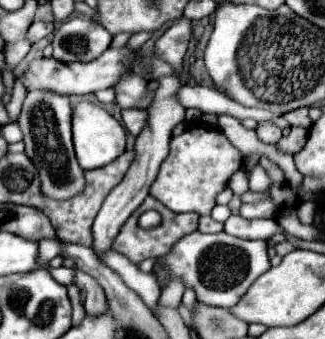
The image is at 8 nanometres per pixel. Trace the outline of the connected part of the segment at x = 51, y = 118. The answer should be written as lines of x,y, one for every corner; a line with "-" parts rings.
28,90
22,114
18,118
18,126
24,134
26,156
30,156
32,164
40,174
42,194
52,200
68,200
78,196
86,188
84,170
80,168
74,146
72,146
72,132
70,132
70,100
64,94
56,94
50,90

